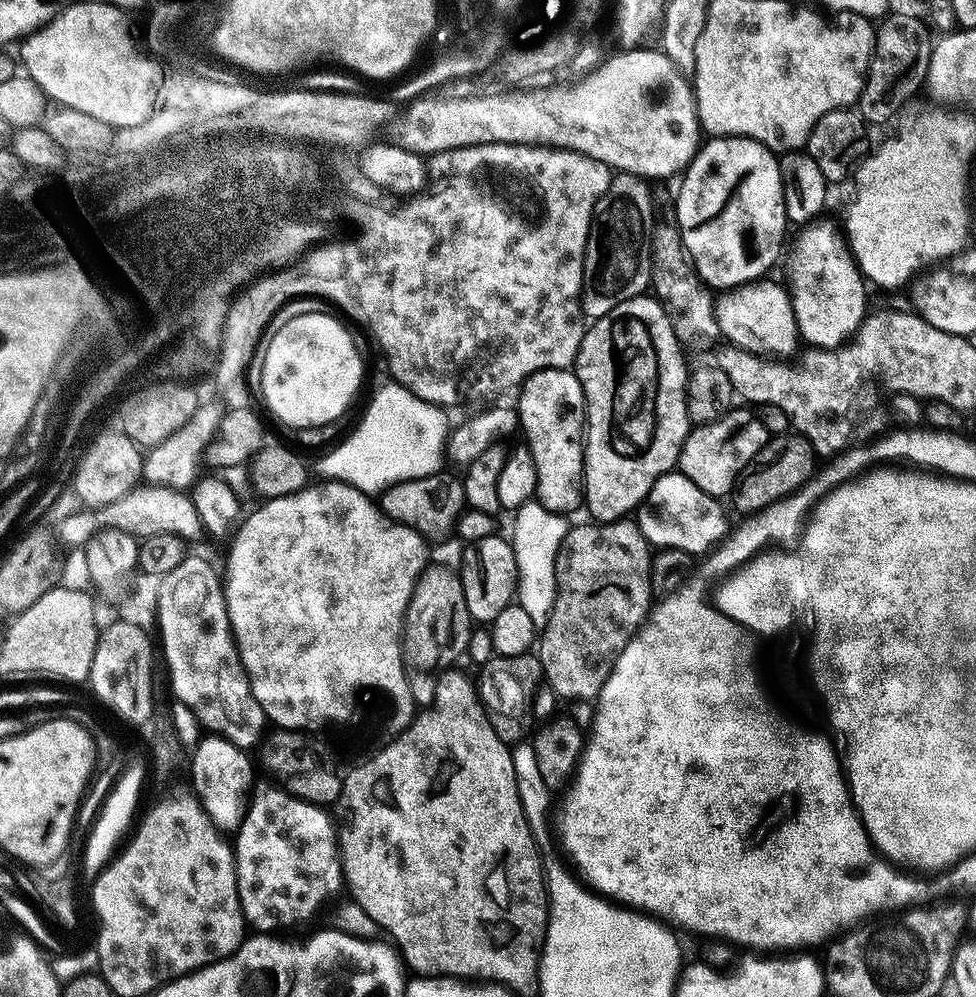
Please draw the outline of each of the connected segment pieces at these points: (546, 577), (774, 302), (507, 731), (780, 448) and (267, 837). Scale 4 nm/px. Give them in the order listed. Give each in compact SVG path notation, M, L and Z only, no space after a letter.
M539 502L523 504L515 509L516 525L512 528L510 543L514 558L518 562L518 582L516 583L516 600L530 614L534 626L543 630L548 625L550 610L554 610L556 601L556 559L558 550L566 538L570 524L558 512L546 510Z
M761 278L723 291L715 297L715 315L720 334L731 347L763 358L792 358L792 355L797 355L796 347L801 346L802 339L794 318L789 289L781 284L775 284L772 278Z
M532 652L513 656L492 654L489 657L480 668L480 680L478 676L480 701L490 718L490 726L494 726L494 734L498 734L498 738L502 738L504 744L513 746L528 736L528 727L534 724L532 707L536 692L545 683L544 671L539 655Z
M799 434L772 436L762 450L744 468L735 488L730 493L730 501L740 514L753 514L763 511L779 500L799 491L804 483L817 471L818 457L812 445Z
M257 783L244 811L244 820L235 829L234 855L238 898L249 929L260 934L276 934L279 928L292 928L304 924L331 896L345 887L344 867L340 864L338 828L319 804L311 804L292 796L283 787L271 788Z

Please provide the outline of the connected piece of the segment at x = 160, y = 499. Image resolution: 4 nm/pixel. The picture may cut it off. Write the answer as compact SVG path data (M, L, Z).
M140 484L127 492L119 500L108 503L106 507L79 510L64 517L58 524L58 536L68 546L85 546L98 532L106 528L129 533L138 540L154 534L172 533L180 539L201 535L203 528L198 518L197 508L191 497L179 489Z

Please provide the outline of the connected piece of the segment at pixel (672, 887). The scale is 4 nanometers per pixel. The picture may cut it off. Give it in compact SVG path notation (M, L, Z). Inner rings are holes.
M689 579L677 592L663 597L651 609L643 628L620 651L612 673L606 678L595 701L591 734L580 757L580 767L563 797L564 809L560 812L564 846L569 854L567 857L570 860L572 858L571 863L588 886L607 899L626 906L636 902L632 900L648 899L642 904L643 911L655 914L673 925L681 924L692 932L701 932L701 937L727 940L733 946L745 944L748 950L798 950L802 944L823 945L829 937L841 931L836 925L836 890L872 894L876 898L874 904L878 905L874 906L876 914L884 908L880 903L880 900L884 900L884 892L892 892L892 888L896 888L896 870L876 851L873 844L866 844L866 856L846 870L848 884L844 888L836 888L836 776L842 771L841 757L826 734L825 737L804 726L795 713L783 706L781 696L771 689L767 680L759 637L737 620L731 620L715 603L708 601L707 604L704 601L704 584L696 579ZM782 751L788 756L780 756ZM782 798L794 798L796 813L786 817L761 844L756 844L755 831L766 810Z

